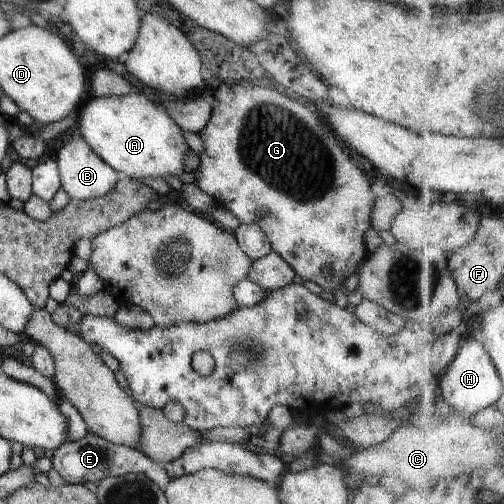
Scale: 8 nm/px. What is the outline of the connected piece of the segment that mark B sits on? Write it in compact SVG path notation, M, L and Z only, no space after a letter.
M79 136L61 144L61 150L57 150L55 154L55 162L57 162L61 190L69 198L77 201L103 196L120 177L120 174L104 163Z

